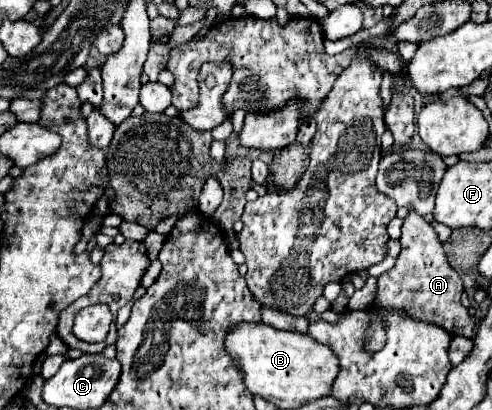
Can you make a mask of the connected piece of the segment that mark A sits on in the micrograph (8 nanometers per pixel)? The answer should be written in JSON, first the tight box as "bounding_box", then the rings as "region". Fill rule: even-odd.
{"bounding_box":[375,210,475,336],"region":[[[411,210],[403,220],[403,234],[401,234],[401,256],[397,258],[395,268],[379,276],[379,288],[375,298],[375,308],[393,308],[401,310],[405,314],[411,314],[411,318],[419,318],[431,324],[439,324],[445,328],[451,336],[473,336],[475,320],[469,316],[467,308],[461,304],[463,284],[455,268],[449,266],[443,244],[437,238],[437,232],[433,230],[431,222],[427,222],[423,216],[419,216],[415,210]]]}

